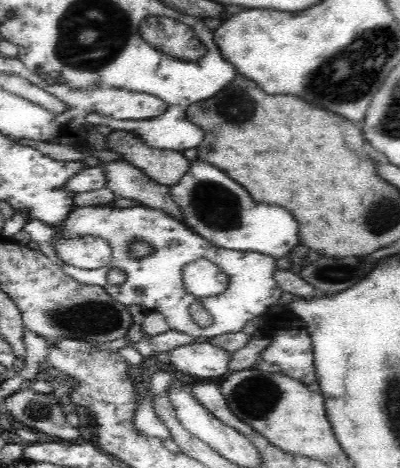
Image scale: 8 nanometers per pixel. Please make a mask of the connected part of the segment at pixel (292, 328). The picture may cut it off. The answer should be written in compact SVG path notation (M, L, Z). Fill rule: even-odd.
M292 316L285 330L266 332L272 343L261 353L266 363L274 363L288 377L301 381L305 386L317 381L313 362L313 348L306 323Z

